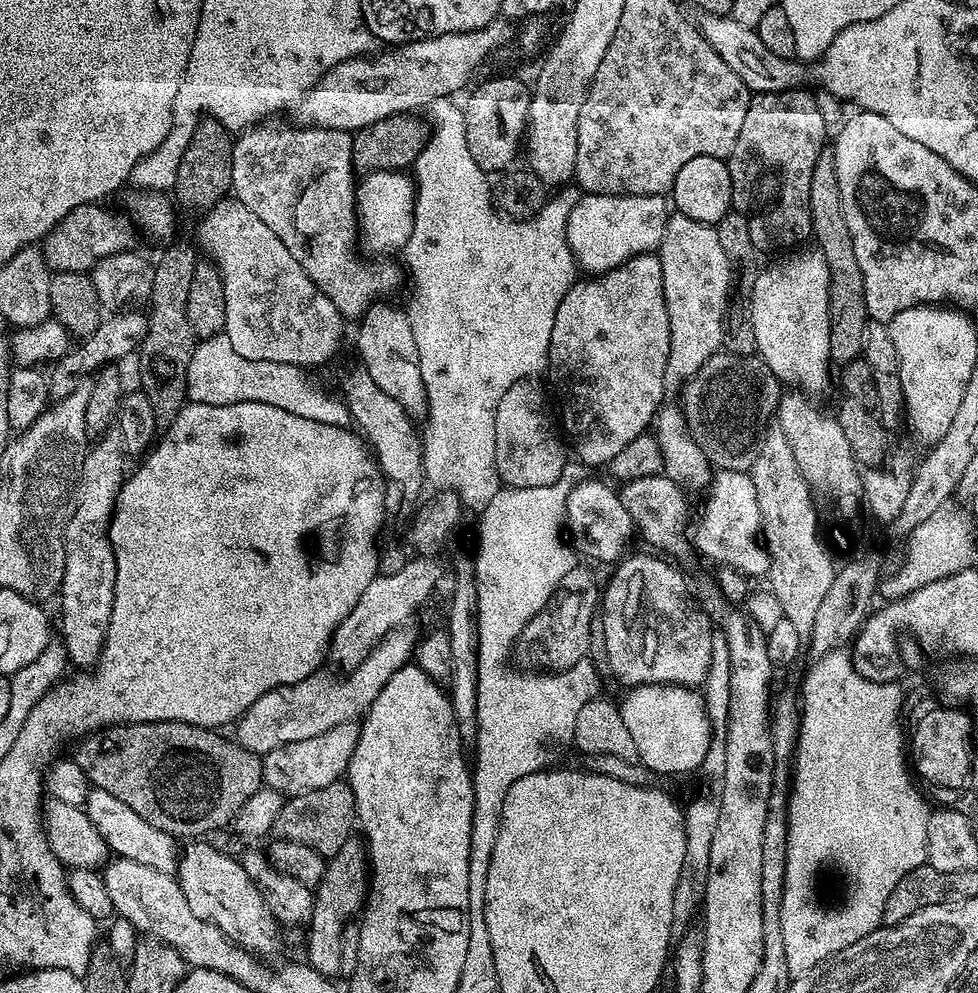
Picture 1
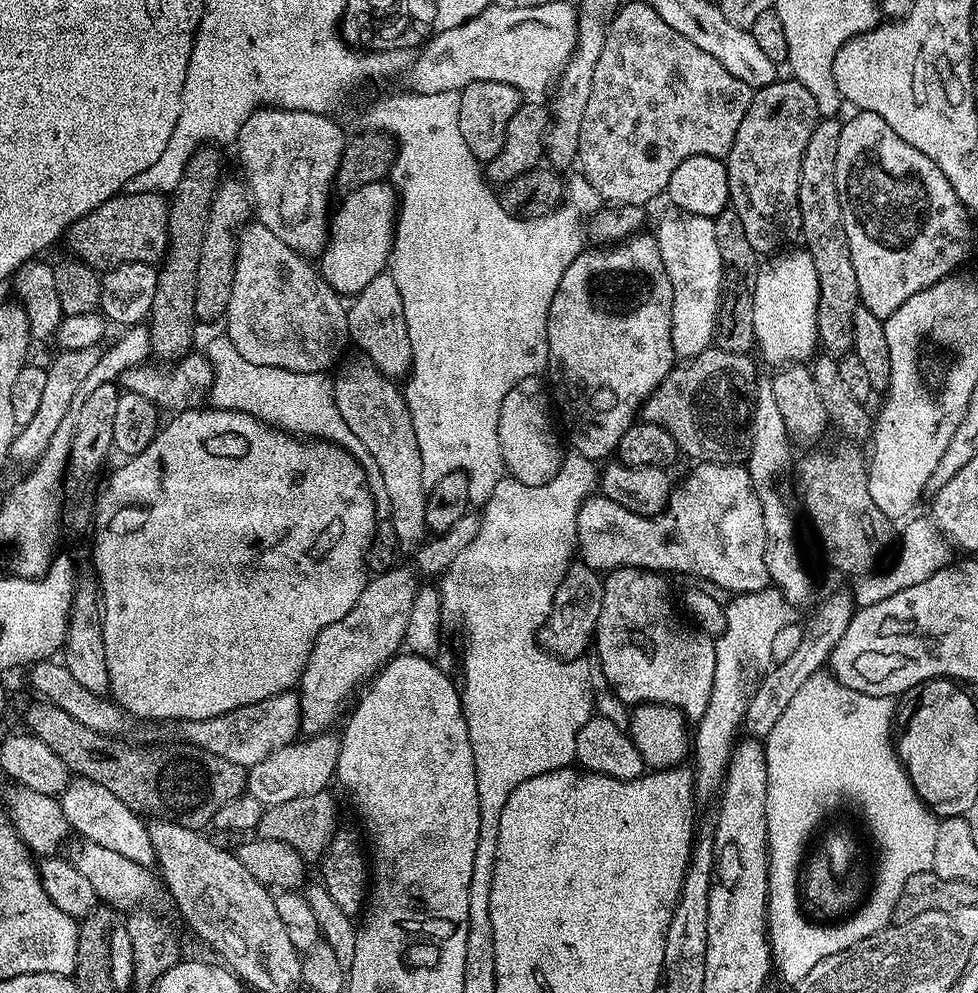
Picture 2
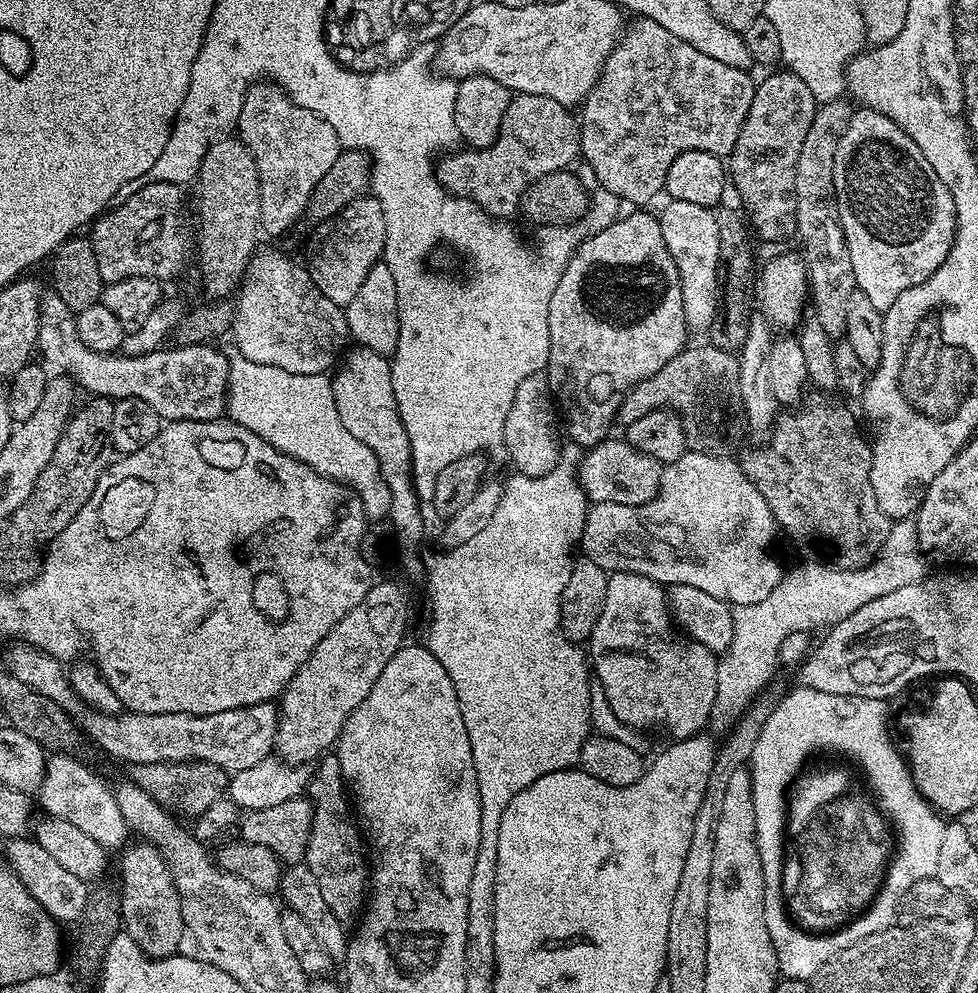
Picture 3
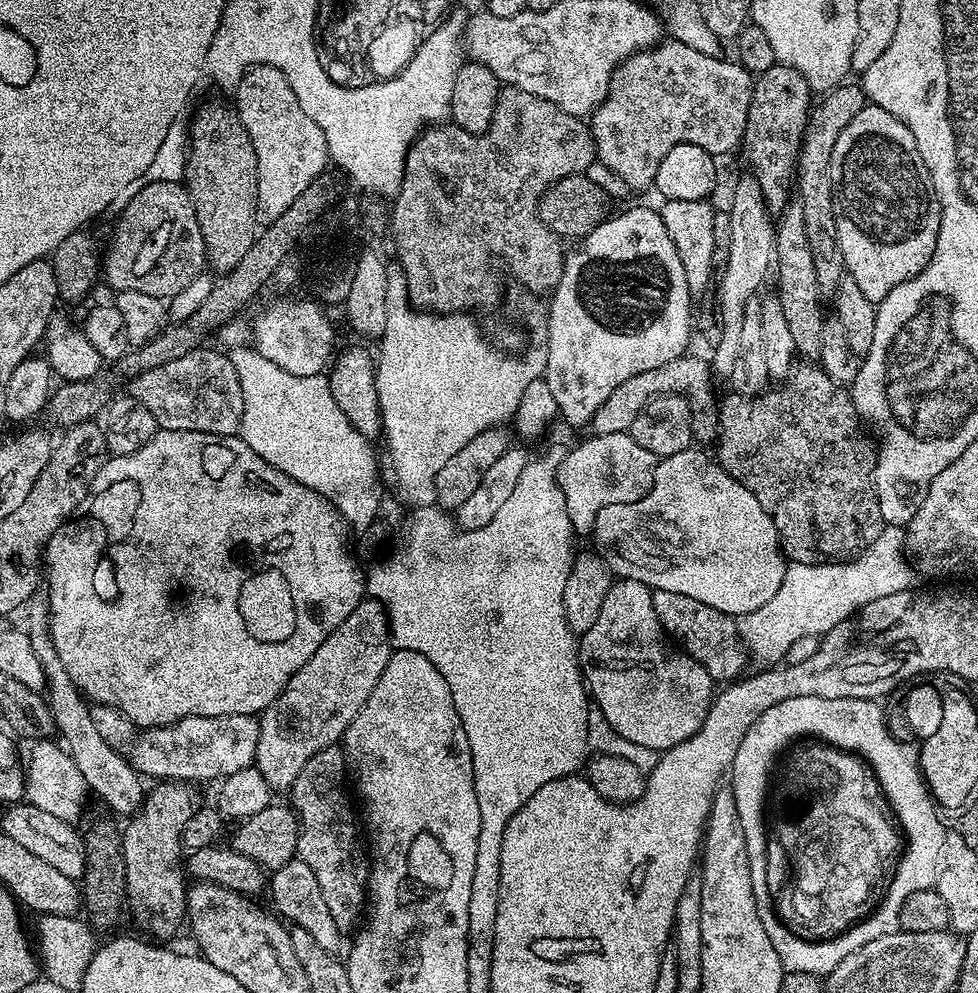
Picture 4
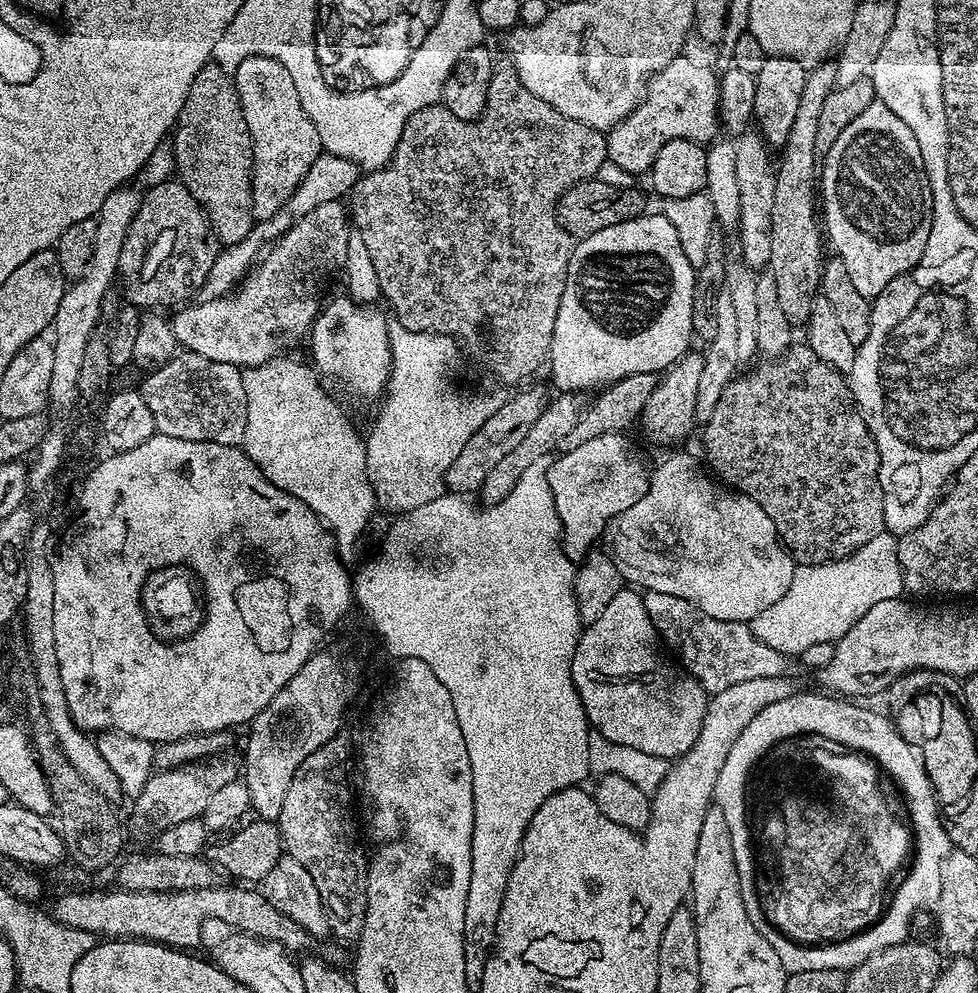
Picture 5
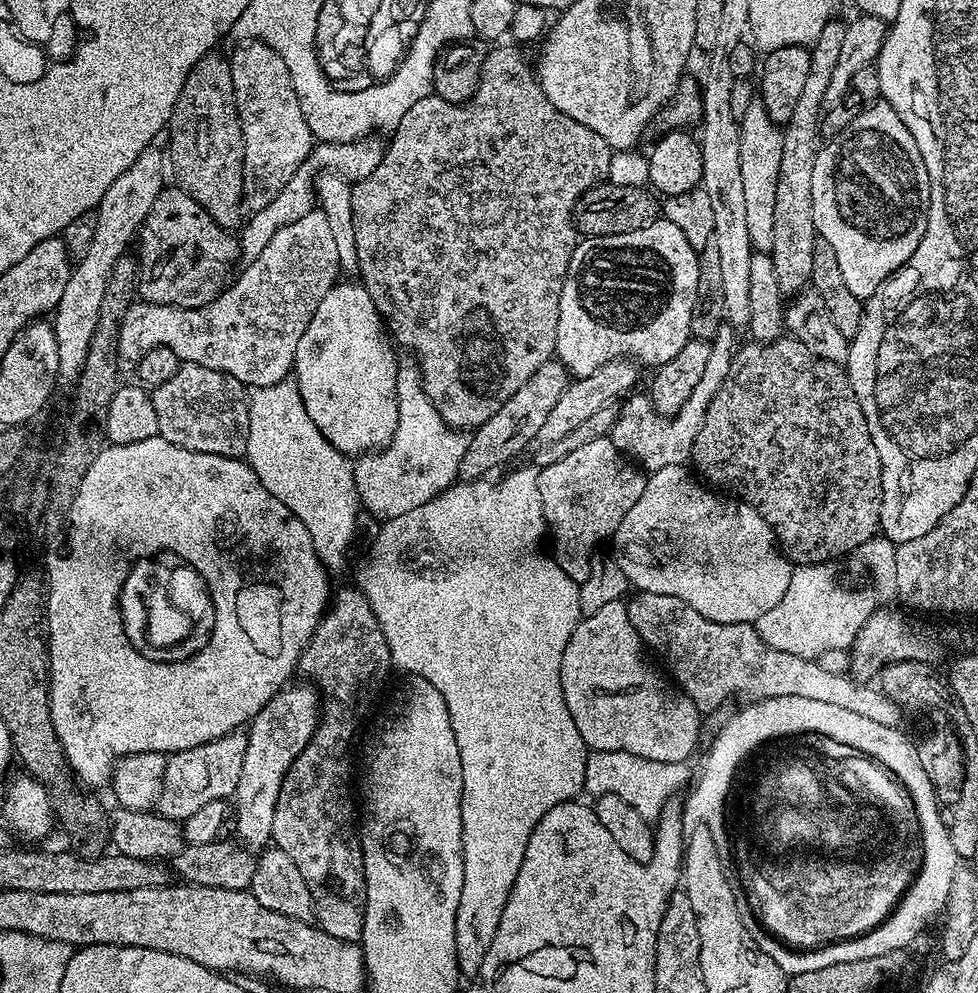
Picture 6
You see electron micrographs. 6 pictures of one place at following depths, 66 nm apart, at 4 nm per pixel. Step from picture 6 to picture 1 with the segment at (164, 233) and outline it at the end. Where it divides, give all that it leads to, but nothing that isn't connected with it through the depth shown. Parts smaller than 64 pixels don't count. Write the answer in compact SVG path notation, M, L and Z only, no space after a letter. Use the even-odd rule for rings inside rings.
M103 203L83 204L66 218L55 224L42 241L44 261L53 272L86 272L91 273L95 264L107 255L118 255L120 252L131 252L137 247L138 229L131 216L104 208Z

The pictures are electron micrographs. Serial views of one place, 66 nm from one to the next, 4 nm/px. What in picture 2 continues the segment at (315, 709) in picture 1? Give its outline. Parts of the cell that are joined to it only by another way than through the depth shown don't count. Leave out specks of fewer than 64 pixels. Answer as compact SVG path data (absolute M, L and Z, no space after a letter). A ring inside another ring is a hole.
M289 690L209 720L182 720L175 728L177 741L210 750L210 754L218 754L218 758L241 764L247 770L301 735L300 698L295 691Z

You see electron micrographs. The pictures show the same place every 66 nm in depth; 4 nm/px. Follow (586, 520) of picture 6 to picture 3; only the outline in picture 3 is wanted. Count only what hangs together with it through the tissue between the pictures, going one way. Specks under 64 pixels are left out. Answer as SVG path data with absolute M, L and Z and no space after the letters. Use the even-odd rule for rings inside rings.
M609 438L600 444L595 444L593 448L587 449L583 453L578 469L578 479L592 504L618 502L626 506L638 506L650 502L659 494L660 479L663 473L664 465L658 462L658 458L650 458L648 454L634 450L634 446L630 446L628 441L623 438L617 438L617 440Z

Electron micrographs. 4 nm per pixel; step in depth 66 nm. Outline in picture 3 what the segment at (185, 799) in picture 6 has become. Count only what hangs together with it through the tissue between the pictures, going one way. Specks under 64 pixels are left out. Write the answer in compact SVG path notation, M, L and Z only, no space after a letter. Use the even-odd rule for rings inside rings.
M129 843L119 853L120 880L124 883L118 888L122 928L126 935L138 942L138 946L148 955L149 960L161 960L177 955L181 951L180 943L186 940L182 907L166 858L155 845L139 843Z

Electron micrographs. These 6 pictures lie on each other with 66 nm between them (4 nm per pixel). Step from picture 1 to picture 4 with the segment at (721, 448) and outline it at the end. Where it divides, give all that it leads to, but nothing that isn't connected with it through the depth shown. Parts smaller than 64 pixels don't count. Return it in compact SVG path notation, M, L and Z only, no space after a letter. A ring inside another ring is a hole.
M692 355L679 356L670 362L662 362L662 366L654 366L654 370L646 370L642 374L634 374L634 378L626 378L626 382L622 382L622 386L618 386L618 390L614 390L614 394L610 394L610 398L606 398L606 402L602 402L602 406L594 414L590 425L591 435L627 432L630 422L638 418L638 414L651 400L674 392L678 396L685 396L692 407L692 431L695 439L701 445L711 445L718 436L718 396L712 393L714 373L711 363L705 357L703 360L700 356Z

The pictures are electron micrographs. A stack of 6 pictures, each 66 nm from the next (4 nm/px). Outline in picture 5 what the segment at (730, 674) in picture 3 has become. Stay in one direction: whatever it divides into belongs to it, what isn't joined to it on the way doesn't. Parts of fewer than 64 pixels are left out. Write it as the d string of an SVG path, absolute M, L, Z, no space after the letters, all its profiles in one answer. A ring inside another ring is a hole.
M885 530L840 560L797 565L786 594L750 622L752 633L766 646L787 656L800 656L814 644L839 640L871 606L903 595L897 542L897 535Z

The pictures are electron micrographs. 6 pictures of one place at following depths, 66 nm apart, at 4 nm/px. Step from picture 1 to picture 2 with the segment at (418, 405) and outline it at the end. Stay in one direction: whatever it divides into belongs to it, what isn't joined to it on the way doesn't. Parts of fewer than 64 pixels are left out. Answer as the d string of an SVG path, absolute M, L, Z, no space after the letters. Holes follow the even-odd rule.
M385 270L378 274L378 278L374 278L374 282L370 282L367 284L362 291L356 295L356 297L347 305L348 310L348 335L350 337L351 343L353 345L357 344L360 347L359 351L363 353L363 355L367 356L369 359L376 364L378 370L382 372L382 374L389 376L391 378L399 378L403 377L405 373L409 371L412 367L412 351L410 350L410 334L406 334L406 318L402 314L402 294L398 294L398 282L394 282L394 278L392 277L392 273Z

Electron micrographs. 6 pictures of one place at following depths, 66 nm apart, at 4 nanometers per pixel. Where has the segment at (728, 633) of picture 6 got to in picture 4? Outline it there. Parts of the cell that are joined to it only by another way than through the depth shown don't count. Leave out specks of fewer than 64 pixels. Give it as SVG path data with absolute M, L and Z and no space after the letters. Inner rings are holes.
M670 590L653 591L652 601L665 633L683 651L706 666L713 681L732 682L743 673L740 671L744 668L744 660L746 661L746 649L740 638L737 621L733 617L722 610L714 610L714 606L706 606L706 602L686 598L686 594L670 594Z

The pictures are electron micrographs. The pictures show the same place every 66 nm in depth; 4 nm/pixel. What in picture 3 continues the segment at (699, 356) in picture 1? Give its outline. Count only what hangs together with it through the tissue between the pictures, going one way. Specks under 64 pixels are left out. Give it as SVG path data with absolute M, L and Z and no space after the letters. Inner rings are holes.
M669 199L668 205L658 212L662 238L666 238L666 250L678 266L678 278L682 286L682 310L689 329L707 330L713 327L718 316L718 246L717 213L706 206L694 206L694 202Z

